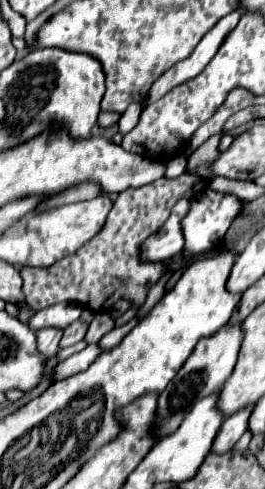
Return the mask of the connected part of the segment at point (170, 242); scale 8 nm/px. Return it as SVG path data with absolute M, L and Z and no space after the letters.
M187 198L177 200L165 226L159 228L151 238L147 238L141 244L139 248L141 262L165 262L167 258L173 258L183 250L183 234L179 230L179 222L183 220L183 214L187 214L189 208L190 201Z

